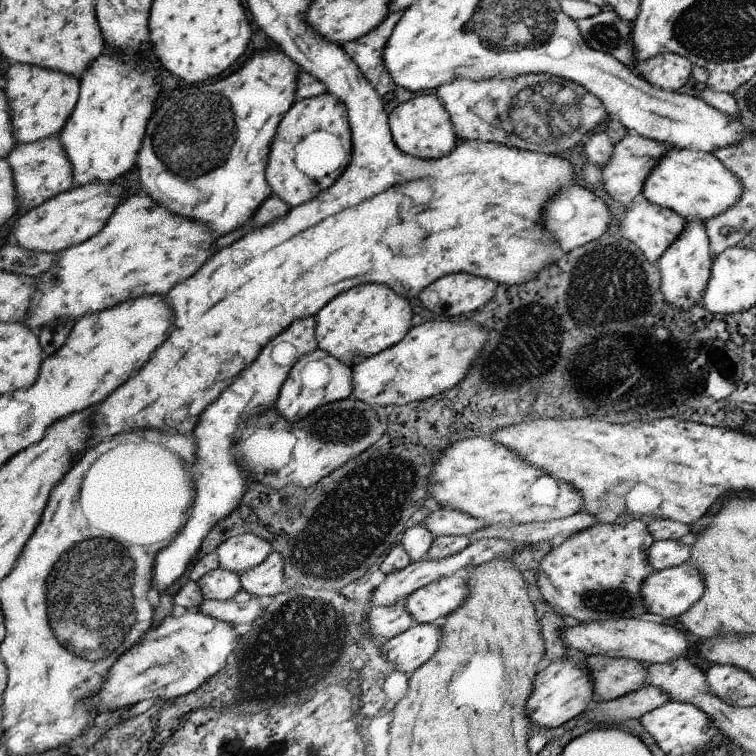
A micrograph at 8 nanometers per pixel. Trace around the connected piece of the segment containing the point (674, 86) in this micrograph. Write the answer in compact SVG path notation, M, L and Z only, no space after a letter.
M657 54L647 62L637 64L633 72L655 88L681 92L679 88L685 88L691 78L691 60L683 54Z

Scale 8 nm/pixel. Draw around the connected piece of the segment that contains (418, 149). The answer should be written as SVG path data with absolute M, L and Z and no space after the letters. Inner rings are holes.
M435 92L415 94L405 104L393 108L389 112L389 126L395 146L399 146L399 150L403 150L405 154L411 154L421 160L441 160L443 156L451 154L451 148L455 146L455 128Z

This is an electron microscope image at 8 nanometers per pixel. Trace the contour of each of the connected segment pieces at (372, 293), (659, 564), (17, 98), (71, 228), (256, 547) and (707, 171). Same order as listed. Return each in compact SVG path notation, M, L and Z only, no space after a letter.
M363 284L339 294L339 298L333 298L317 314L319 322L315 324L315 338L319 350L325 350L339 362L353 368L367 358L397 346L411 326L409 320L413 308L409 308L407 302L409 300L403 300L403 296L397 296L391 288L381 284Z
M659 540L649 550L649 562L655 572L675 568L687 562L691 552L691 540Z
M9 64L5 74L5 94L11 104L11 120L15 126L15 138L19 144L31 144L43 138L57 136L69 122L77 102L81 82L75 76L59 70L47 70L31 64Z
M87 184L87 186L73 186L71 190L51 198L49 202L43 202L41 206L21 212L11 222L11 232L7 236L9 244L21 246L31 252L43 252L43 254L57 254L69 246L79 246L79 242L87 240L89 236L95 236L111 218L111 214L117 210L117 206L123 202L121 194L125 192L123 186L117 184Z
M241 534L241 536L233 536L233 538L225 540L213 552L217 554L219 568L241 576L247 570L253 570L255 566L263 564L271 554L271 546L269 546L269 542L265 542L257 536Z
M671 148L647 178L641 198L655 206L669 208L681 214L685 220L707 222L715 216L721 216L725 210L733 208L741 200L741 194L743 184L713 154Z

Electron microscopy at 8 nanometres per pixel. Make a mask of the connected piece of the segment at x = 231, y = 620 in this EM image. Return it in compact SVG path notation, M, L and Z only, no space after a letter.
M239 590L239 594L235 594L235 598L225 600L225 602L215 602L215 600L203 600L203 604L199 604L199 608L195 608L195 612L203 612L205 616L213 616L219 622L227 622L227 624L251 624L267 606L269 606L271 598L259 598L259 596L251 596L243 590Z

